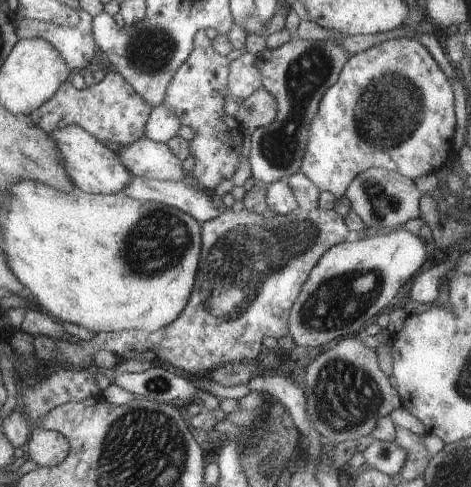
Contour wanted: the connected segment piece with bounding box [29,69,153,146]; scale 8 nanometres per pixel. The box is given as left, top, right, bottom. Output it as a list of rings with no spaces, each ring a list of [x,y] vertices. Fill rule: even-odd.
[[[109,69],[99,75],[96,84],[82,90],[74,88],[70,81],[64,82],[50,100],[29,116],[34,125],[48,135],[66,126],[80,126],[99,142],[129,146],[146,138],[146,124],[152,110],[116,70]]]

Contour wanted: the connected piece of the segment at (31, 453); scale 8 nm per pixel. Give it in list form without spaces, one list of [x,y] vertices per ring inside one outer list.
[[[32,427],[25,451],[26,459],[40,468],[58,466],[70,453],[69,442],[62,434],[40,427]]]

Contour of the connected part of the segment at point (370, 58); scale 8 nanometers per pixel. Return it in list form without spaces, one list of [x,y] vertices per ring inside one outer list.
[[[402,37],[397,39],[387,39],[376,46],[370,46],[369,50],[364,50],[359,54],[351,55],[340,72],[338,81],[324,92],[322,100],[318,104],[316,115],[310,120],[307,127],[308,138],[306,138],[306,150],[302,158],[300,173],[304,174],[320,191],[330,192],[336,199],[342,198],[346,194],[348,186],[360,172],[370,168],[384,168],[388,171],[396,172],[412,181],[426,174],[437,172],[453,156],[453,137],[455,134],[455,108],[454,92],[452,84],[446,74],[440,70],[432,54],[428,52],[416,37]]]

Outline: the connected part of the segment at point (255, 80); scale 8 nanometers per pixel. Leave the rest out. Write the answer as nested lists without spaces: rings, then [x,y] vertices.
[[[247,53],[229,63],[228,92],[234,100],[244,101],[262,88],[262,74],[256,66],[256,55]]]

